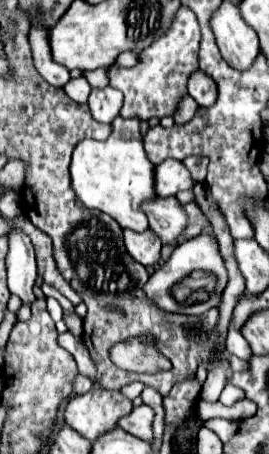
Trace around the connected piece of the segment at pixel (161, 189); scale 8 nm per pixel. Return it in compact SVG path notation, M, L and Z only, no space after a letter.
M164 160L156 166L156 194L160 198L176 196L180 190L190 190L194 180L188 168L178 160Z

